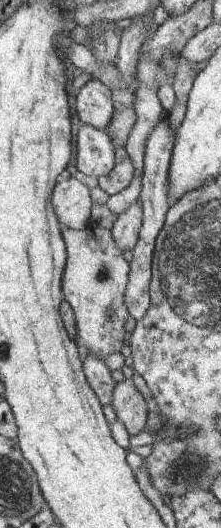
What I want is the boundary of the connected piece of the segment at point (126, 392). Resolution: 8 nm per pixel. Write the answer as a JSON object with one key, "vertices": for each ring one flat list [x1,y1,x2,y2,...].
{"vertices":[[125,379,115,385,111,404,117,421,127,429,130,436,144,431,148,411,146,399,133,381]]}

